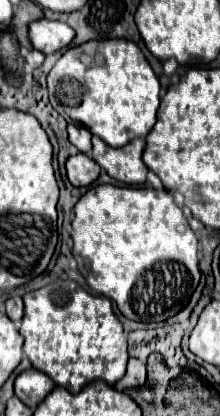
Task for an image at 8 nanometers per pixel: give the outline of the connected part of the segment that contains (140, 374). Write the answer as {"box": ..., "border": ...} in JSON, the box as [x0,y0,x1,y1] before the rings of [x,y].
{"box":[114,356,146,390],"border":[[[136,356],[130,357],[135,358],[130,358],[130,360],[128,360],[128,370],[126,370],[124,378],[122,378],[120,382],[114,384],[116,390],[140,388],[140,386],[144,386],[144,382],[146,382],[146,366],[144,366],[140,360],[136,360]]]}

